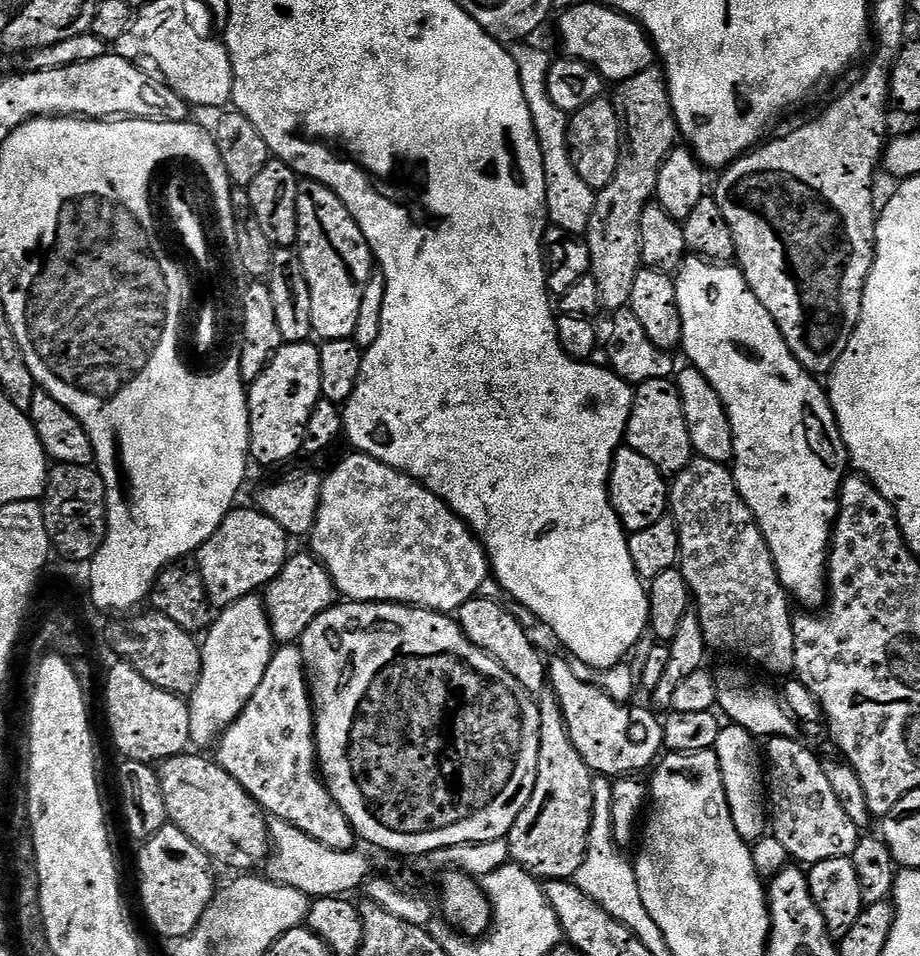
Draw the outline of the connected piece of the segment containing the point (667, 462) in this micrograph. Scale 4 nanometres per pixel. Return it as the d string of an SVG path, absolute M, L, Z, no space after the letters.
M654 378L635 385L628 428L624 431L627 447L638 450L642 458L650 458L666 478L675 478L694 459L690 430L682 410L682 398L675 379Z

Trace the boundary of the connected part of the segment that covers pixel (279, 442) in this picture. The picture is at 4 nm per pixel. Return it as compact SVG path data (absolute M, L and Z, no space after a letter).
M312 342L281 344L260 377L247 389L248 446L255 463L257 460L260 464L280 464L291 456L301 455L304 427L314 406L322 399L321 386L319 347Z

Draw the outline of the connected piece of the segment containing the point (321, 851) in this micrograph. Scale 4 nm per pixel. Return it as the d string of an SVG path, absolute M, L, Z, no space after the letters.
M273 819L270 824L270 855L266 861L267 875L275 880L278 884L286 886L294 886L298 890L302 890L309 898L319 898L321 896L344 896L352 894L356 887L363 885L369 879L368 860L364 856L359 856L359 851L339 852L338 850L330 850L326 846L322 846L322 842L318 842L314 838L310 838L302 830L295 828L294 825L288 824L284 820Z

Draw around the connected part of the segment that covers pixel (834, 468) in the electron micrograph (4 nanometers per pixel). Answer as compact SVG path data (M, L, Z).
M689 255L675 273L674 279L676 281L678 310L682 314L682 352L688 355L687 363L691 367L697 368L722 398L734 434L734 475L738 490L742 494L746 506L750 506L750 510L766 538L766 546L774 558L774 566L780 576L780 584L784 587L784 591L795 603L797 600L798 603L805 604L808 607L805 609L819 609L829 595L828 553L832 543L832 529L836 522L836 515L840 513L840 484L844 481L846 469L850 464L848 451L842 442L840 427L835 414L832 412L832 401L828 399L827 391L822 387L822 384L816 381L819 379L796 361L790 346L786 346L774 318L770 318L770 310L766 310L766 306L762 306L762 302L758 302L758 298L750 290L750 286L744 275L741 274L739 267L728 262L709 262L701 257Z

